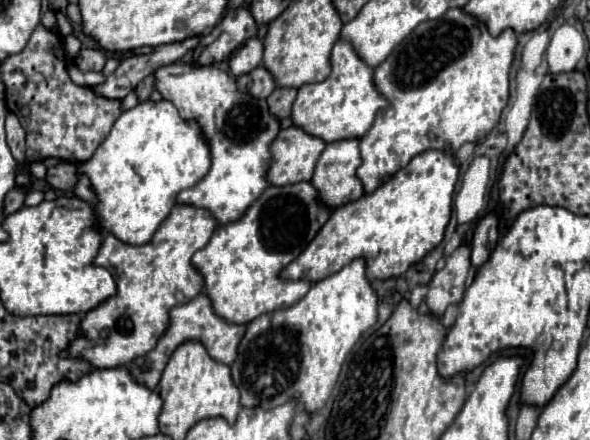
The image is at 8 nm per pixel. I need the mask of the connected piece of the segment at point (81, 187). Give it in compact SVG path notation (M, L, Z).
M79 174L77 184L75 184L75 194L77 194L81 200L89 202L89 204L95 204L95 202L97 202L95 192L93 192L93 188L91 188L91 182L89 182L89 178L87 178L85 174Z

